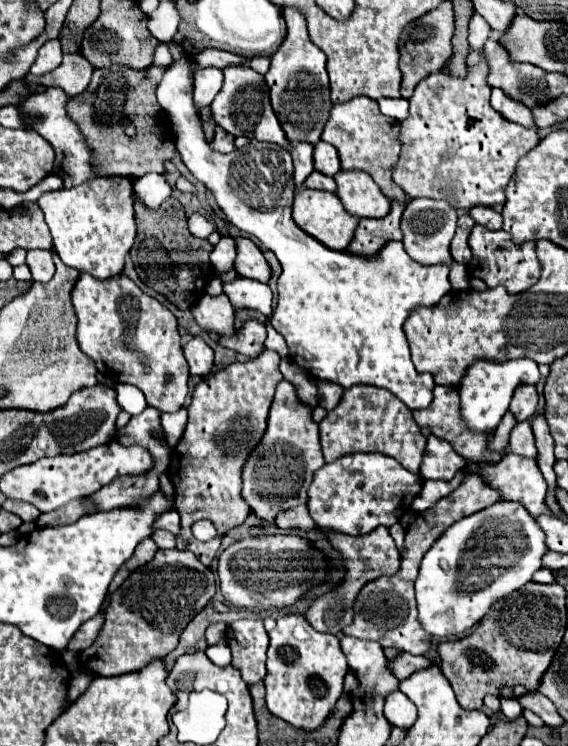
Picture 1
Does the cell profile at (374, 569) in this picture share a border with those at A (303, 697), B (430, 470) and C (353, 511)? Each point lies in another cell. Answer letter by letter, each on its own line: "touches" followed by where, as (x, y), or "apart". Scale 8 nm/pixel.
A: touches (316, 629)
B: apart
C: touches (354, 535)

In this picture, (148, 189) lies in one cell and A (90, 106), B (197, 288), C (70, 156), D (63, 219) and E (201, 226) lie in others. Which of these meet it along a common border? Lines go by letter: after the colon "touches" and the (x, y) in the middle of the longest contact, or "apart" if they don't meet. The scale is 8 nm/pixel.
A: touches (147, 173)
B: touches (150, 208)
C: apart
D: touches (133, 190)
E: apart

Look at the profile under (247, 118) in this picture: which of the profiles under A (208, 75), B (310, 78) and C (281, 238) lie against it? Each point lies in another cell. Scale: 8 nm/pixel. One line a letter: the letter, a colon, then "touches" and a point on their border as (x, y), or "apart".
A: touches (220, 88)
B: touches (274, 112)
C: touches (270, 142)

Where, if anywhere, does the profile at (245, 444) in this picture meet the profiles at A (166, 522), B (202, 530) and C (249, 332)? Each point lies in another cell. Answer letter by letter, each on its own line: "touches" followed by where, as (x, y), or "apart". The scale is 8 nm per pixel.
A: touches (179, 519)
B: touches (206, 519)
C: touches (258, 354)

